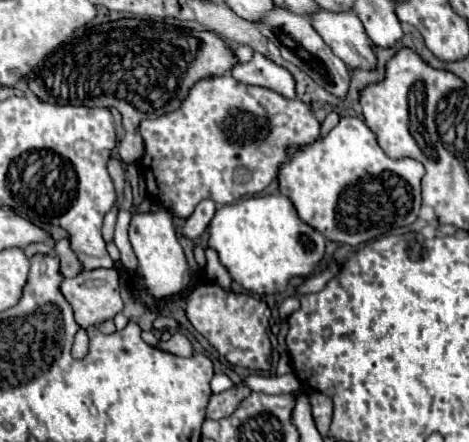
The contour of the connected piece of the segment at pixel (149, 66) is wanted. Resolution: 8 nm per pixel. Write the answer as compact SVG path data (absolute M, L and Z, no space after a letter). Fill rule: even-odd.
M119 19L103 25L95 25L83 31L83 35L73 37L53 51L43 67L29 81L29 89L37 95L39 101L55 105L87 105L87 107L115 107L123 115L125 137L119 143L119 159L123 163L135 163L141 157L141 135L139 123L149 117L161 117L181 105L185 93L201 79L225 75L235 65L233 51L209 31L191 31L167 23L143 21L143 19Z

